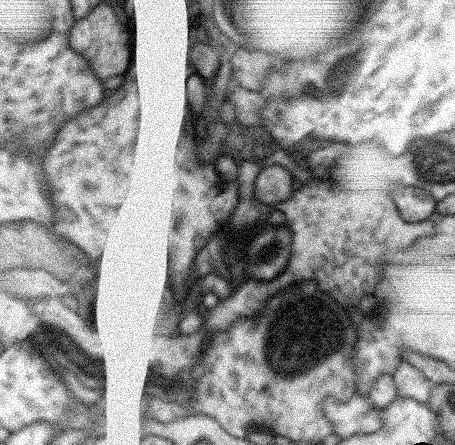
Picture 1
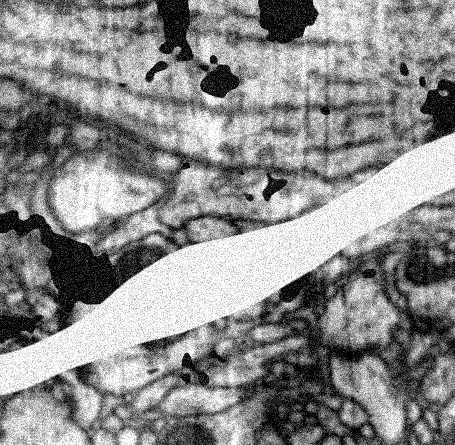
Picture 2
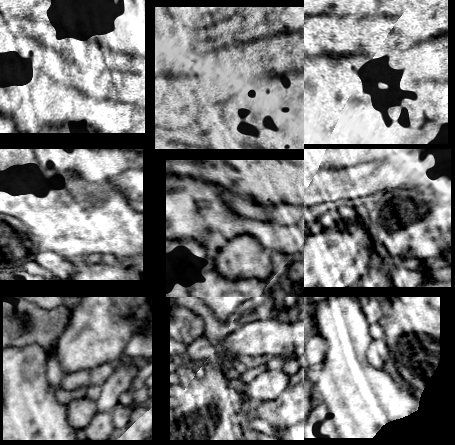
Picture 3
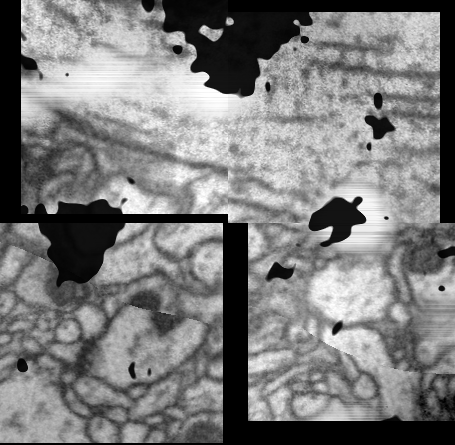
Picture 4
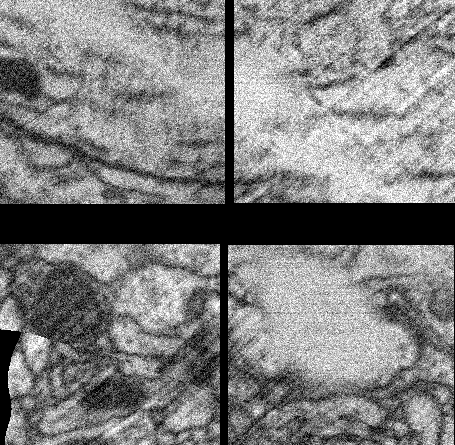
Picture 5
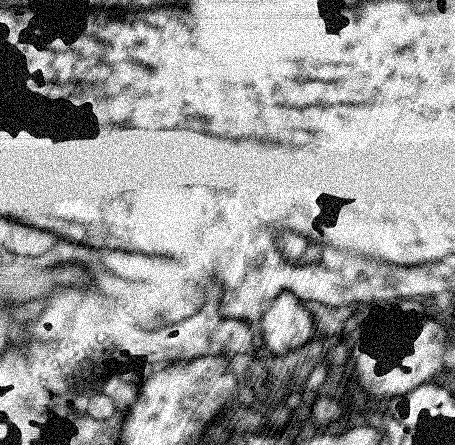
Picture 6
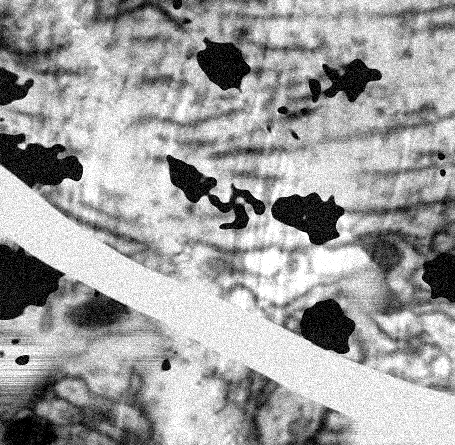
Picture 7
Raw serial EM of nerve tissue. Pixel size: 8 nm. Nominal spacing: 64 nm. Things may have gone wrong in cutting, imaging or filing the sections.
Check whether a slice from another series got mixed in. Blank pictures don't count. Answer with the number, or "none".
1

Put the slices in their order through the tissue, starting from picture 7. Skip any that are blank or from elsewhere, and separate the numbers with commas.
7, 5, 3, 6, 4, 2

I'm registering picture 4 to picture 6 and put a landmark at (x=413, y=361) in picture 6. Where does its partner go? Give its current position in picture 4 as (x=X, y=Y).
(x=353, y=305)

